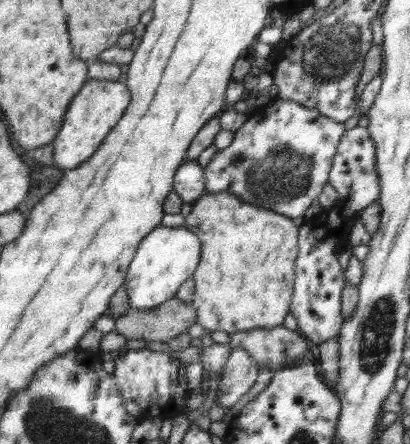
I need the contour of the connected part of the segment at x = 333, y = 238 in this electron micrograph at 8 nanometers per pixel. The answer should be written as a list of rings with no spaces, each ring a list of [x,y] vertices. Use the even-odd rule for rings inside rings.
[[[356,127],[347,130],[337,147],[336,154],[333,156],[331,171],[329,172],[328,182],[336,192],[338,200],[329,209],[323,209],[318,215],[309,220],[305,220],[300,226],[300,260],[295,260],[295,284],[294,295],[291,301],[290,311],[296,318],[299,326],[298,332],[316,346],[327,342],[338,336],[341,331],[342,322],[342,294],[344,286],[344,268],[339,262],[338,250],[348,242],[350,236],[350,226],[358,220],[360,212],[375,204],[381,195],[381,182],[377,171],[378,149],[375,141],[371,139],[369,130],[366,127]]]

